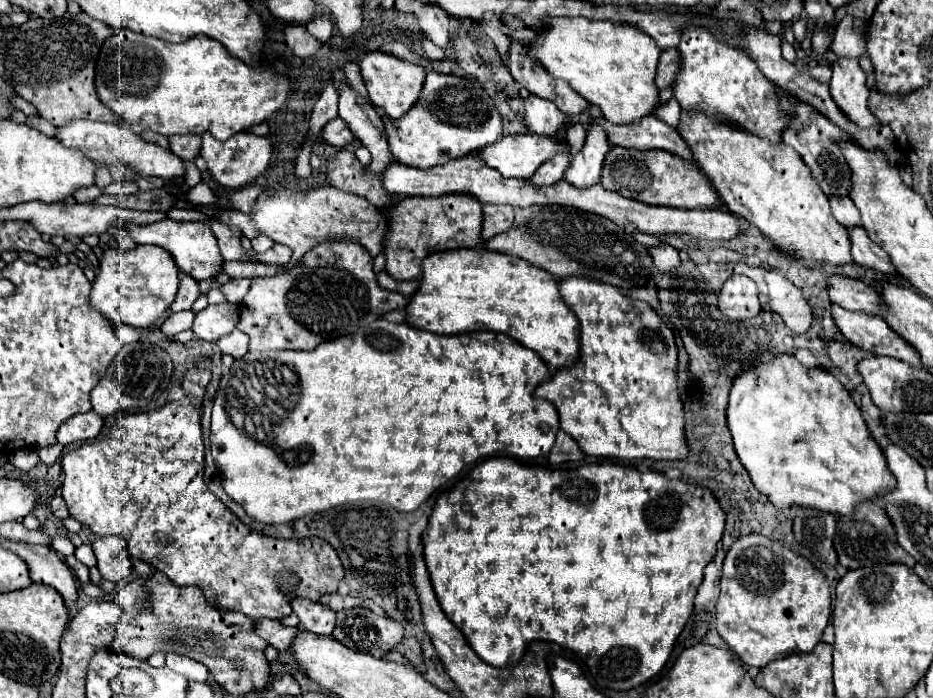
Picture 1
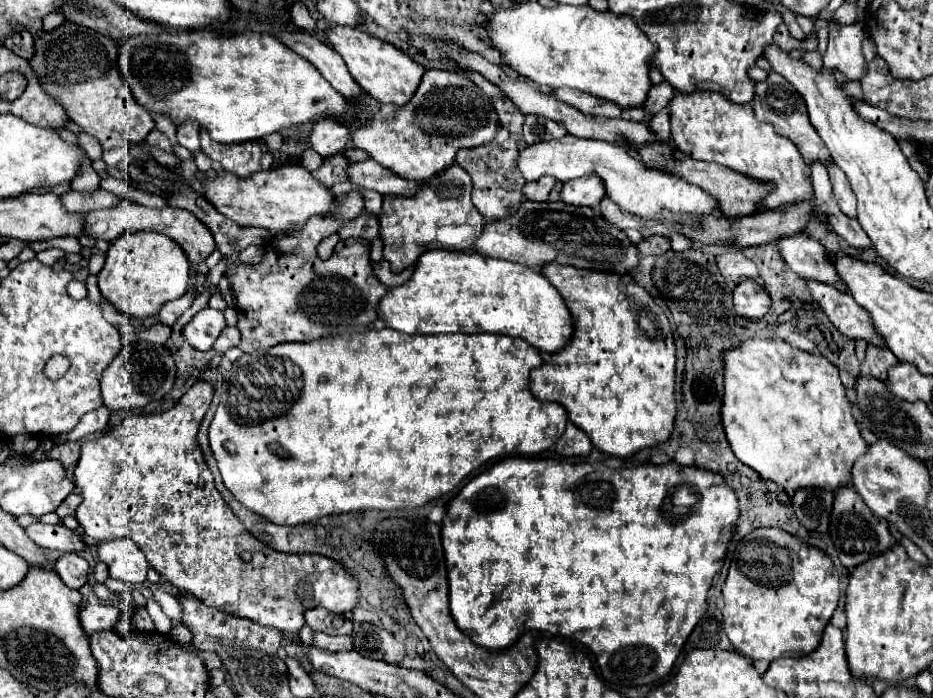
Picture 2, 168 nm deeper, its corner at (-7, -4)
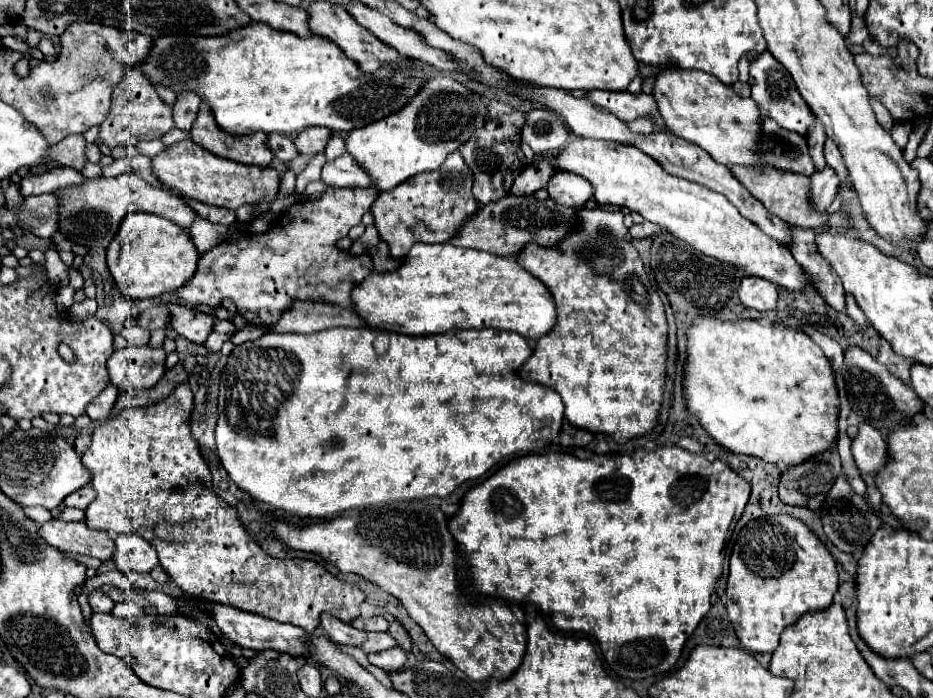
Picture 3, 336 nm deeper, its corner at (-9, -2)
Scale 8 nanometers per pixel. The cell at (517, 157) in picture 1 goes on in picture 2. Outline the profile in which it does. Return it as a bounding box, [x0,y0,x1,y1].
[516,135,722,221]

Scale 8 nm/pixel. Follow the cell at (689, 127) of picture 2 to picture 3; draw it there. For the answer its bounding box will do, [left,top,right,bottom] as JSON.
[654,69,762,167]

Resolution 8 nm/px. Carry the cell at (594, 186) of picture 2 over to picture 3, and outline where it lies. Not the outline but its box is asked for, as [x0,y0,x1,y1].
[546,171,594,209]

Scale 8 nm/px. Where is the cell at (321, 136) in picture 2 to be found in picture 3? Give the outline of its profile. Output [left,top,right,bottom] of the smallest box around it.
[294,127,330,155]

